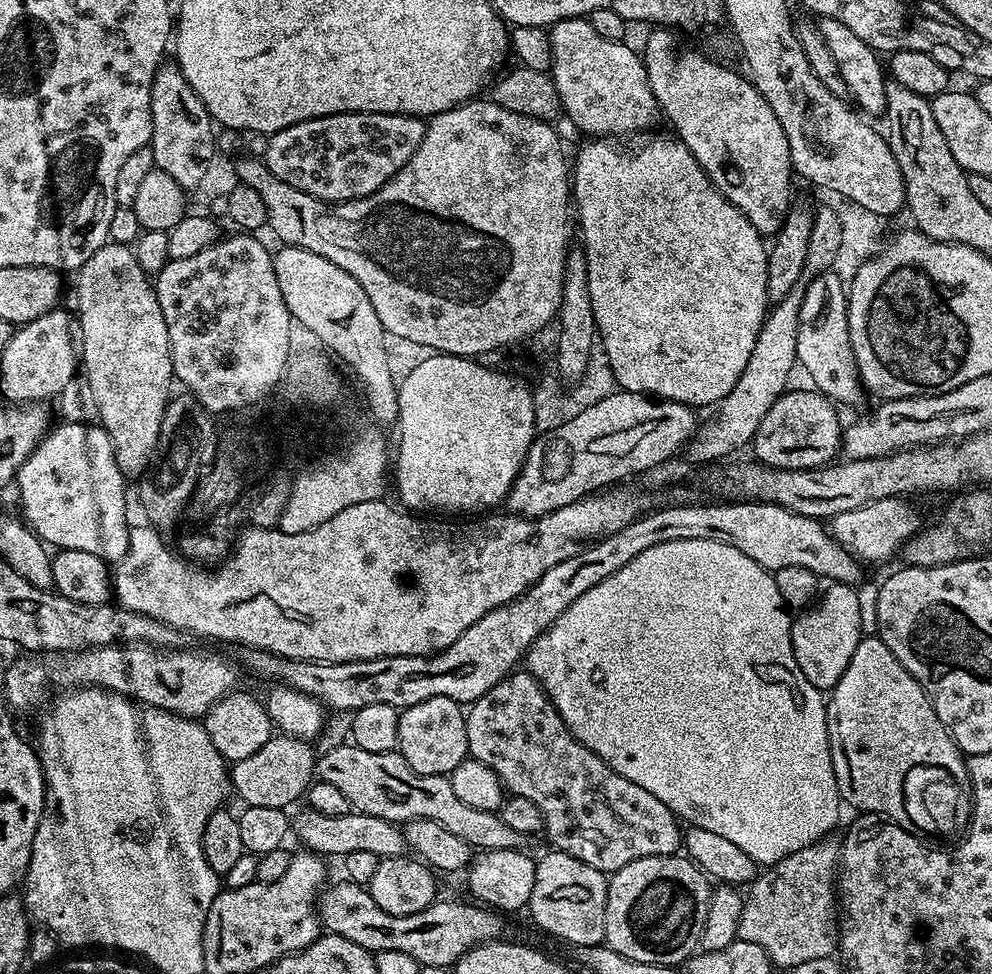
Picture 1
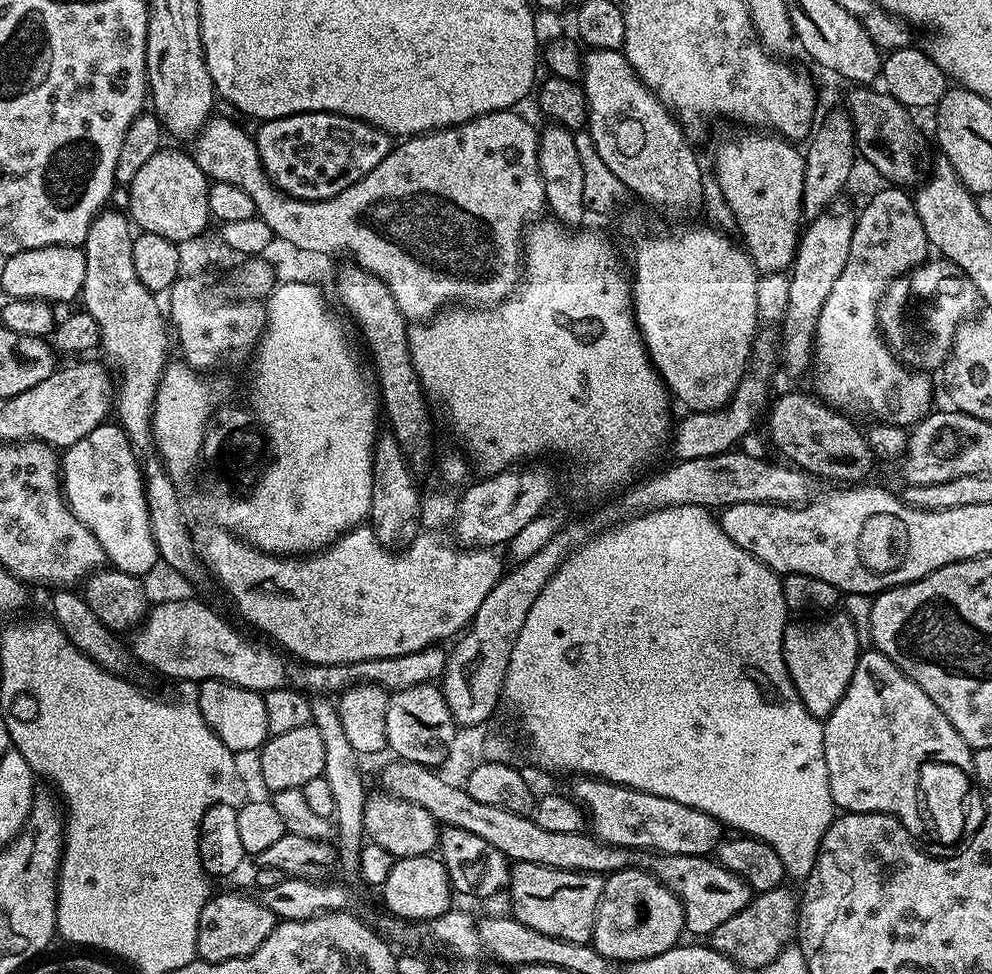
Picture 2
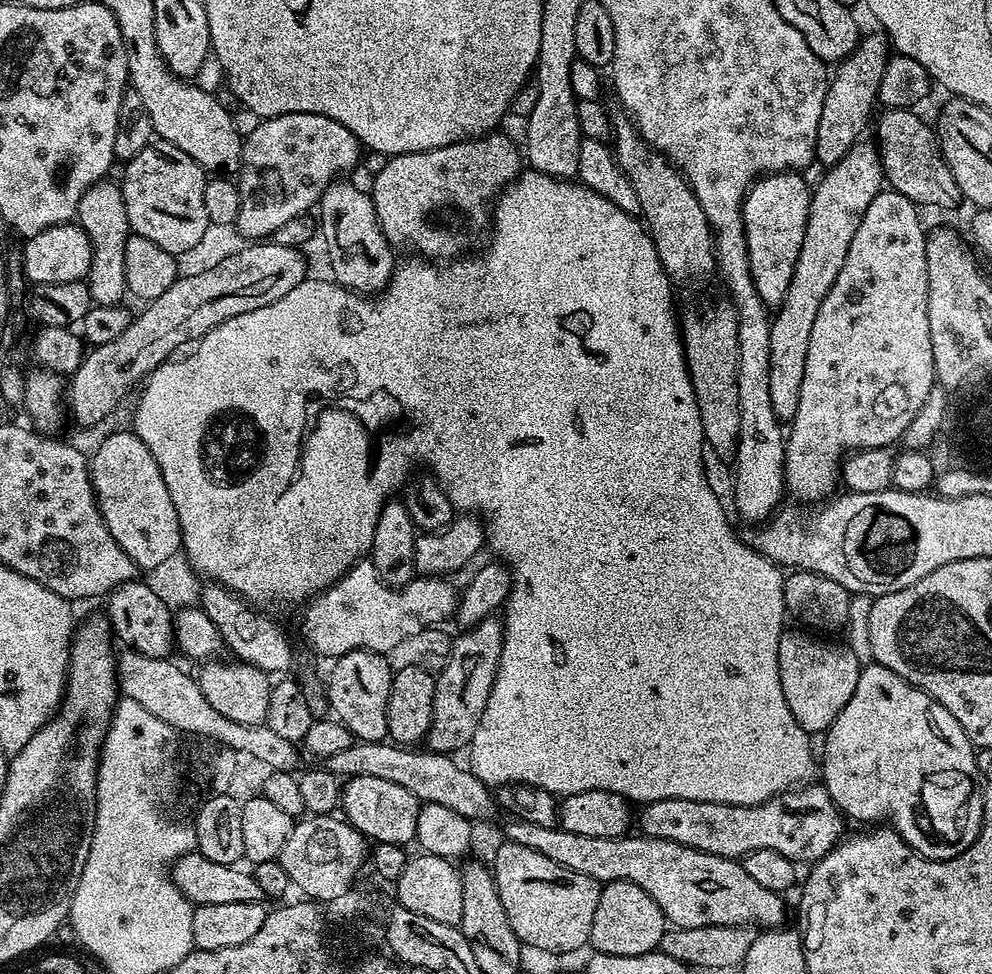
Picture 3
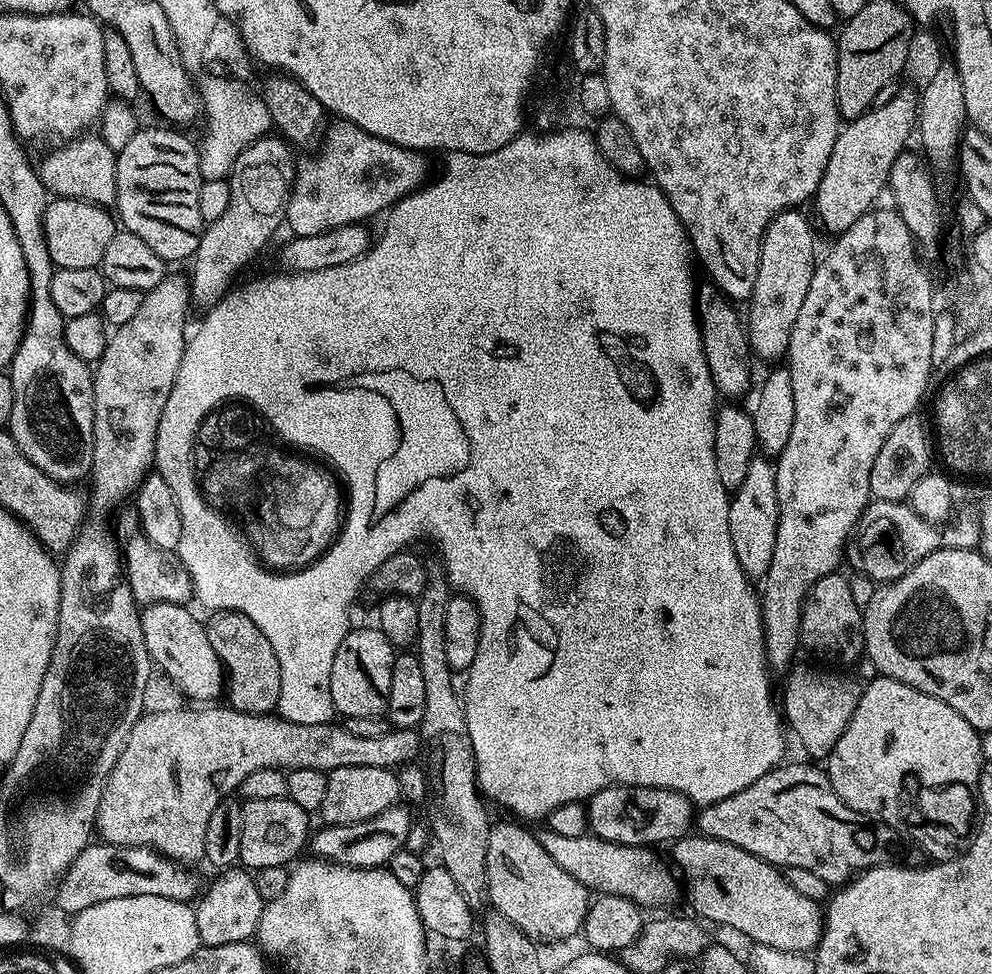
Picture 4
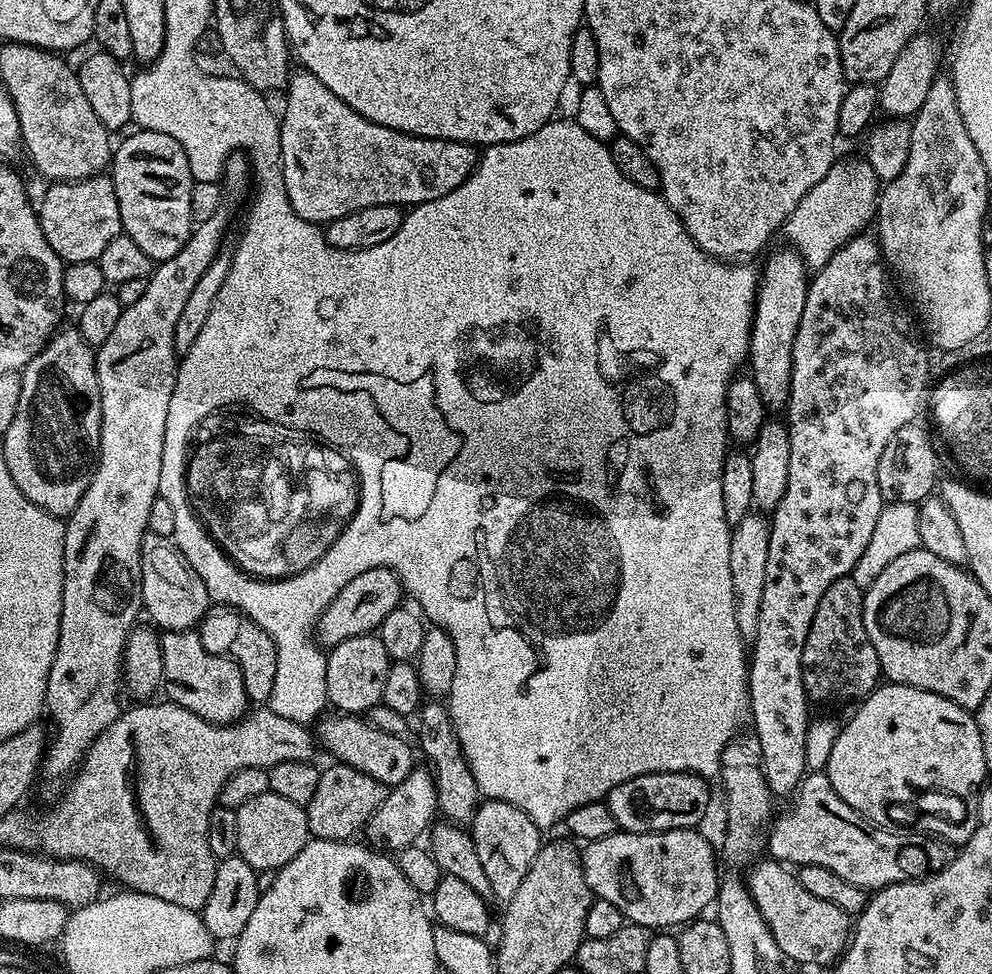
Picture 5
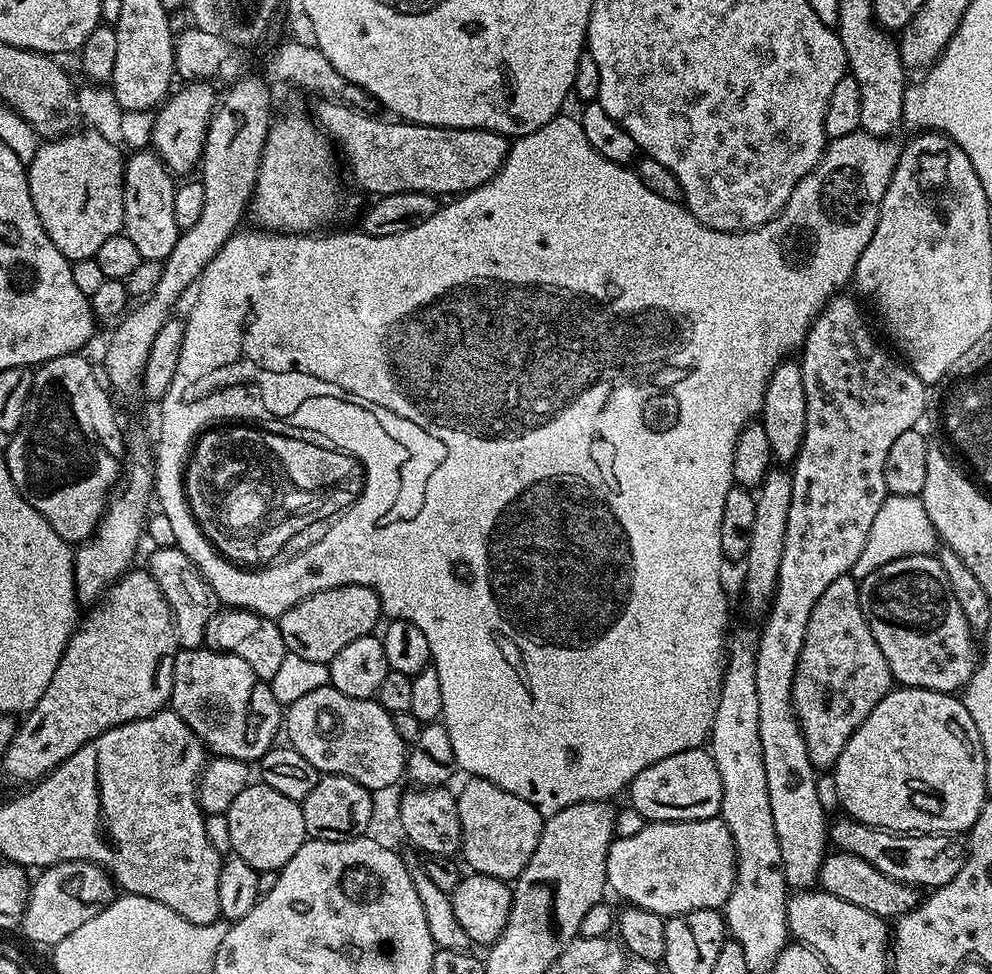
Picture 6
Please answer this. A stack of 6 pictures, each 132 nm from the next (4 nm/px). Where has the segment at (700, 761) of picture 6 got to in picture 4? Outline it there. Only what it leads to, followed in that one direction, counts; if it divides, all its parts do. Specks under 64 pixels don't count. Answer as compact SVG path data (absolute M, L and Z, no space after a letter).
M615 784L606 790L598 790L586 802L588 810L588 832L600 840L615 844L637 846L671 845L689 835L694 824L694 805L674 790L626 786Z

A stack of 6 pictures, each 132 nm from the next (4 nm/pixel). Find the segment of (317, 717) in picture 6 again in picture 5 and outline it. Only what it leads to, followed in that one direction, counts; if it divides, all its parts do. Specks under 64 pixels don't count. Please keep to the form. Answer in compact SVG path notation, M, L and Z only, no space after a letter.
M360 714L331 715L325 715L315 725L314 735L319 747L323 751L325 748L332 755L333 761L354 766L354 770L362 770L362 774L370 774L370 778L386 786L402 782L406 774L412 772L414 767L412 748L407 744L409 741L405 737L385 734L383 730L374 730L371 722Z

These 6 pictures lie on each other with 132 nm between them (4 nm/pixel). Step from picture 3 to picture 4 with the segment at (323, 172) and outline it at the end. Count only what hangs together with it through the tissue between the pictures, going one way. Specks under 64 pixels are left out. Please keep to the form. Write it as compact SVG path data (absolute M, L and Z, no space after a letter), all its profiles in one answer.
M276 134L263 136L252 144L239 149L232 164L230 206L218 222L207 225L200 236L198 250L191 257L192 272L189 275L189 297L196 307L209 308L229 291L232 278L268 243L286 220L288 193L296 179L297 157L292 157L289 141Z

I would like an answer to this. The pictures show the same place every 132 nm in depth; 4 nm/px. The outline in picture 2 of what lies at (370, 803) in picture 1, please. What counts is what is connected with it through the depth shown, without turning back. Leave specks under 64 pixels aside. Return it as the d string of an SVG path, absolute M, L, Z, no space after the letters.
M399 758L393 759L393 764L388 764L380 772L380 784L385 793L390 796L397 796L406 802L414 802L422 806L422 810L430 810L430 814L435 818L437 824L458 830L470 830L470 834L478 834L494 850L498 850L503 856L507 856L509 861L521 864L530 862L531 864L541 864L547 868L557 868L567 872L590 872L593 874L611 874L621 872L623 868L635 868L641 863L641 853L630 848L615 848L609 844L603 844L595 836L587 831L565 832L542 830L532 821L531 815L519 816L510 810L502 810L498 806L486 806L482 802L477 802L475 798L470 798L470 794L464 787L450 786L449 783L442 782L442 778L436 770L422 764L412 764L409 760Z

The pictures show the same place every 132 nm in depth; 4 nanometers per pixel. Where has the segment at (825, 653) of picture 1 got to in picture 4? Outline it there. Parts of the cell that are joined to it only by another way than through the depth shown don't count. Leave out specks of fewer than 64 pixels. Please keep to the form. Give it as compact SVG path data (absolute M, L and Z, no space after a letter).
M797 663L787 673L782 696L782 716L787 727L800 739L800 744L809 752L811 759L823 761L834 750L838 738L846 730L850 718L860 701L861 681L852 676L839 676L836 672L823 672L820 668L807 668Z

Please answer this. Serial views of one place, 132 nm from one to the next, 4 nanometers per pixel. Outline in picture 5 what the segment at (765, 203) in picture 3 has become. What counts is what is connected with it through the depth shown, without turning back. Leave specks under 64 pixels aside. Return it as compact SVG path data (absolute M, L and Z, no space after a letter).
M783 246L764 264L759 273L756 289L756 307L752 309L752 333L748 343L747 367L758 394L762 394L765 409L783 409L790 398L792 381L792 351L794 334L798 334L798 322L802 318L802 306L806 306L806 294L810 279L804 259L791 246Z

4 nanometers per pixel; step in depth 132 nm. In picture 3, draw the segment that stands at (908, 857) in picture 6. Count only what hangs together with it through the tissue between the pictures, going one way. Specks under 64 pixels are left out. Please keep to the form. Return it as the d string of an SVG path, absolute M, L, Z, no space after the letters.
M808 782L787 792L781 792L780 795L767 800L765 804L755 804L749 808L718 802L694 802L686 798L666 798L645 804L639 810L641 812L638 812L638 828L640 824L639 831L643 835L678 842L682 846L690 846L706 854L729 858L743 858L754 850L778 850L778 854L794 862L801 862L800 860L815 862L835 848L845 835L845 817L832 803L828 791L816 782Z

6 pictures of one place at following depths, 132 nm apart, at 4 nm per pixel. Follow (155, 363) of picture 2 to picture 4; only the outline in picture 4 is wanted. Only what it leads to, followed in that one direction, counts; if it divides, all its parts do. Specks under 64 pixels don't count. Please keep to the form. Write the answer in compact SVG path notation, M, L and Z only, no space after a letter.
M85 134L67 141L55 149L56 152L38 171L40 181L53 197L66 200L85 200L99 206L112 206L116 202L116 154L100 140L99 135Z

